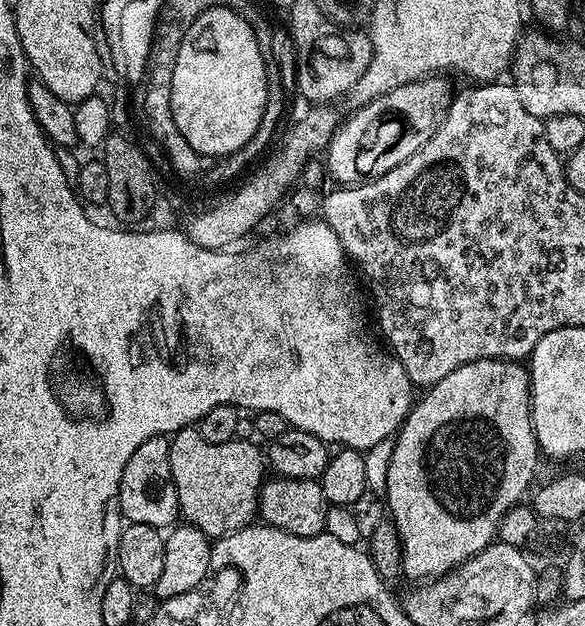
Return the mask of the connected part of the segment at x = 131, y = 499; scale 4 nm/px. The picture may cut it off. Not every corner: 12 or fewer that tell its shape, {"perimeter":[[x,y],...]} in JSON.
{"perimeter":[[145,440],[119,485],[128,523],[171,528],[180,517],[170,441]]}

